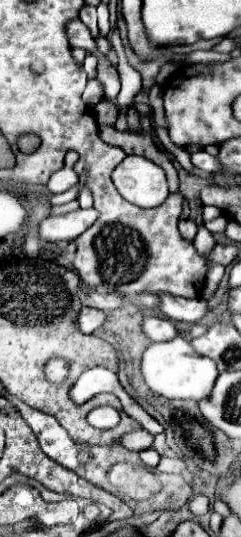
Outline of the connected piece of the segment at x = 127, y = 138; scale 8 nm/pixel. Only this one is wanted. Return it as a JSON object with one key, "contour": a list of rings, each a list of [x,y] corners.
{"contour":[[[101,126],[101,138],[107,144],[119,146],[123,148],[127,154],[141,154],[145,158],[151,158],[151,162],[155,162],[157,166],[161,166],[167,174],[167,182],[169,182],[169,192],[175,192],[179,186],[177,180],[177,170],[171,164],[171,158],[167,156],[165,150],[159,150],[157,144],[153,142],[153,138],[149,134],[131,134],[131,132],[119,132],[113,126]]]}

